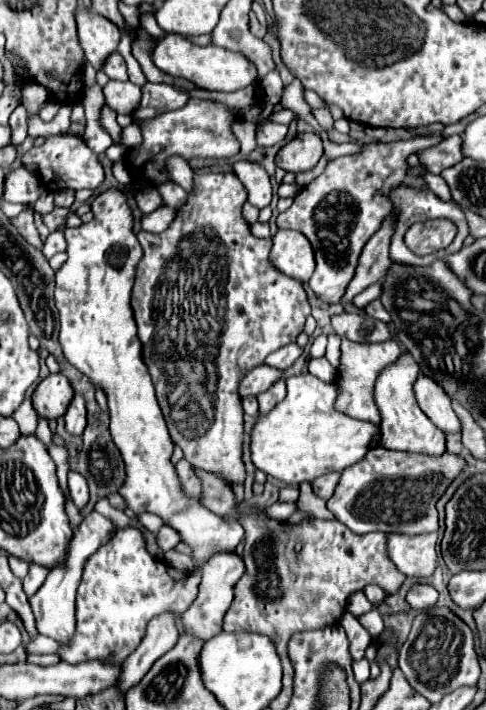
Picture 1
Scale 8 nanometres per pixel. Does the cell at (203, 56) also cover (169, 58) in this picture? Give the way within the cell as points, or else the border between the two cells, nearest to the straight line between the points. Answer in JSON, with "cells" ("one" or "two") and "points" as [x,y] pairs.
{"cells":"one","points":[[185,58]]}

